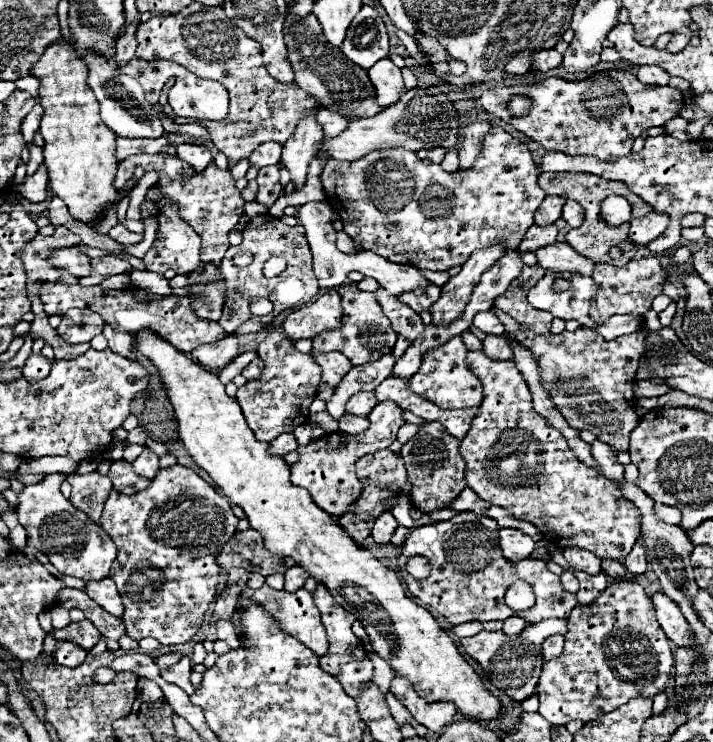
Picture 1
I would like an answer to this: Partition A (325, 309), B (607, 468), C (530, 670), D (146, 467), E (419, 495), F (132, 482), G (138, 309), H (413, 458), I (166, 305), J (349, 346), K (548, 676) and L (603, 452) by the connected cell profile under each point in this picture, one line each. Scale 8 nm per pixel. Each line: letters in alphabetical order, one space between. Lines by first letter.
A
B L
C
D
E H
F
G I
J
K

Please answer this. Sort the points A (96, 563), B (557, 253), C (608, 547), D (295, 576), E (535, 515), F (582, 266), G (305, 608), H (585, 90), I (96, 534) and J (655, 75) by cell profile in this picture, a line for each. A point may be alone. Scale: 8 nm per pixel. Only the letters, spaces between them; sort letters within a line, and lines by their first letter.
A I
B F
C E
D
G
H
J

